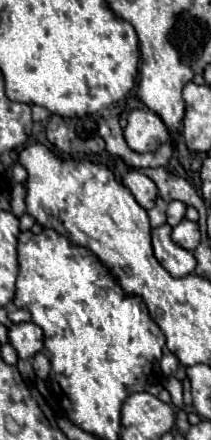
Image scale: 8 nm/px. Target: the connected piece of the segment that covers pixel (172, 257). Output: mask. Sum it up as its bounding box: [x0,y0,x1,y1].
[153,223,195,277]

